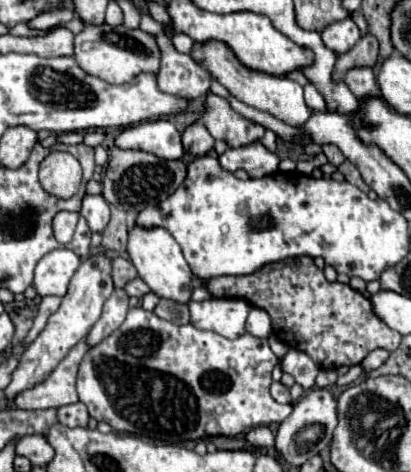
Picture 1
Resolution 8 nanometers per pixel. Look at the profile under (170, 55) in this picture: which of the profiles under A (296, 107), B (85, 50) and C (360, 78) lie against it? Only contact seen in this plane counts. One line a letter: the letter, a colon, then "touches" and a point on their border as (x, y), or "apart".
A: touches (200, 64)
B: touches (158, 46)
C: apart

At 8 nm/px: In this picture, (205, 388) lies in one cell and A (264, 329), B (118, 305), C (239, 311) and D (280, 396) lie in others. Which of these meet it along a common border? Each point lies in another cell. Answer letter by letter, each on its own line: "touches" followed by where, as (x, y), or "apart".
A: touches (255, 336)
B: touches (113, 330)
C: touches (216, 332)
D: touches (274, 398)

